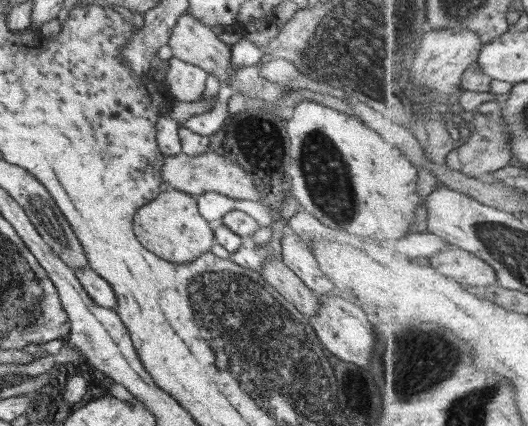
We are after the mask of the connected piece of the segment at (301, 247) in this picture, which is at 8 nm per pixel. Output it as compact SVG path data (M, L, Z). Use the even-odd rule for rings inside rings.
M288 231L282 240L283 262L317 295L334 292L330 280L319 268L310 244L300 235Z

